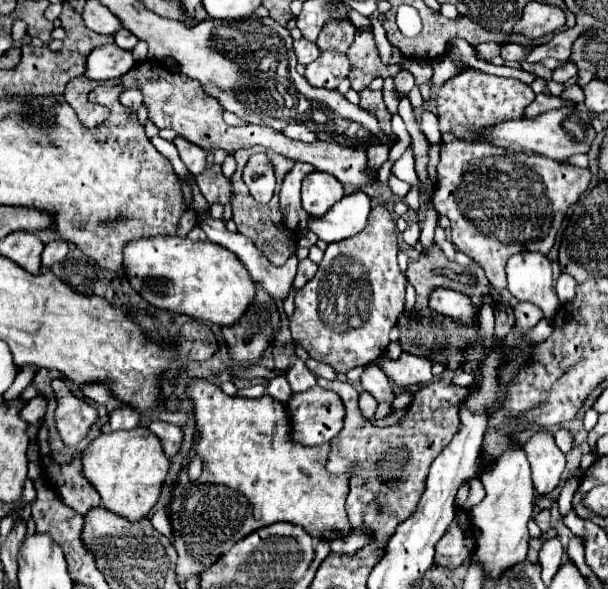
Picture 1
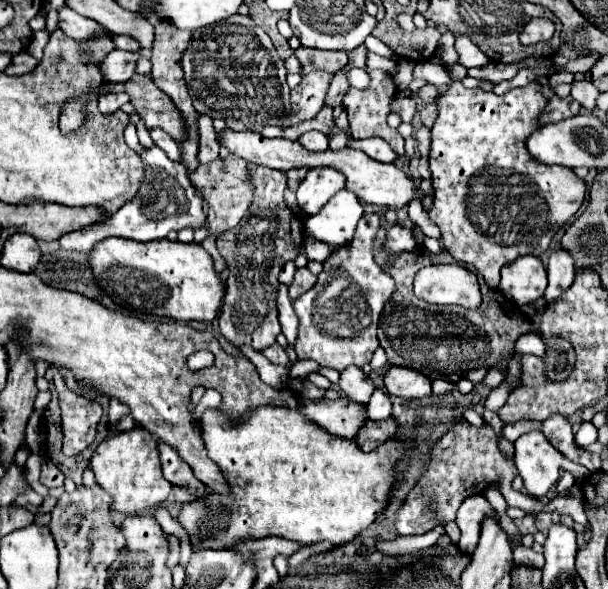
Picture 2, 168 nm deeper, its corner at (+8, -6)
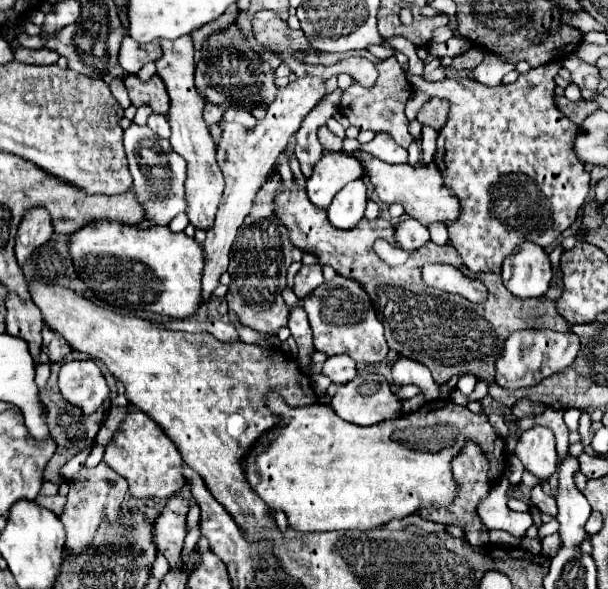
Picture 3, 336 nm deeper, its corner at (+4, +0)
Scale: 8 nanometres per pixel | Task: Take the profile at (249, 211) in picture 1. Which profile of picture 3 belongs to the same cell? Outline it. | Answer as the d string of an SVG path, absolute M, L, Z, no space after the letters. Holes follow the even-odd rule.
M274 173L274 177L264 183L262 191L256 195L254 207L250 215L244 219L244 225L240 227L240 233L232 245L230 253L230 267L228 273L232 277L226 301L228 307L238 313L240 323L256 329L262 335L274 335L280 327L288 325L290 309L282 299L282 289L286 287L286 269L290 263L302 259L300 249L292 249L288 239L286 227L276 219L274 215L274 195L280 187L280 175Z

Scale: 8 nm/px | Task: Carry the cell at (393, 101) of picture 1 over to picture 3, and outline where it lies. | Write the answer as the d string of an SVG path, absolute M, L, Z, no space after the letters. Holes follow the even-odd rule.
M436 97L422 107L422 111L418 113L418 121L422 125L428 125L428 127L434 127L436 131L440 131L444 127L446 115L448 115L448 101Z

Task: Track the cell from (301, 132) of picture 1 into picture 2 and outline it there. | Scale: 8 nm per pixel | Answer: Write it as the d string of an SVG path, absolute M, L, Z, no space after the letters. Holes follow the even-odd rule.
M308 131L298 141L300 141L300 145L308 147L310 151L326 151L328 149L328 139L322 131Z

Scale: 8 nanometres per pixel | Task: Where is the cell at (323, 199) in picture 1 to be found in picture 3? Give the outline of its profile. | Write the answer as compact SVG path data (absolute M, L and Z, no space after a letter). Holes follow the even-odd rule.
M324 151L322 159L314 165L312 177L306 181L308 197L316 207L326 209L332 203L336 191L340 191L346 183L360 179L362 175L364 167L356 157L348 153Z

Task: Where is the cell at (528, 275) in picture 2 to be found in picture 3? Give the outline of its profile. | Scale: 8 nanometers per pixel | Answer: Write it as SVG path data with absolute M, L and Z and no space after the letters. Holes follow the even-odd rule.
M526 241L504 259L502 283L514 297L542 297L550 287L550 279L550 259L546 251L536 243Z

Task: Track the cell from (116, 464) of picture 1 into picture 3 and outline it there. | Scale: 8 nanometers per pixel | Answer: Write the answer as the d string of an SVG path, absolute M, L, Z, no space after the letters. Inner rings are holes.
M138 409L130 411L128 417L122 421L120 429L114 433L112 441L106 447L104 461L128 481L132 497L168 499L186 485L186 477L182 473L184 461L176 445L162 433L156 421L152 421Z

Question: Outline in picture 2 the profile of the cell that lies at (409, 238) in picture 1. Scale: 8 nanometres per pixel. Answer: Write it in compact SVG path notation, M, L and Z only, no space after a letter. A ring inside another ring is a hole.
M394 225L386 235L386 245L392 251L412 251L416 247L416 241L414 241L414 235L410 229L406 229L402 225Z

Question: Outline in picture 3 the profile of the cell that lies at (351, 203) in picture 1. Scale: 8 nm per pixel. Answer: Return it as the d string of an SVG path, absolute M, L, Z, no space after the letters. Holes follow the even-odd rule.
M356 179L342 187L334 201L328 207L328 219L338 229L352 229L362 217L366 209L366 185L362 179Z

